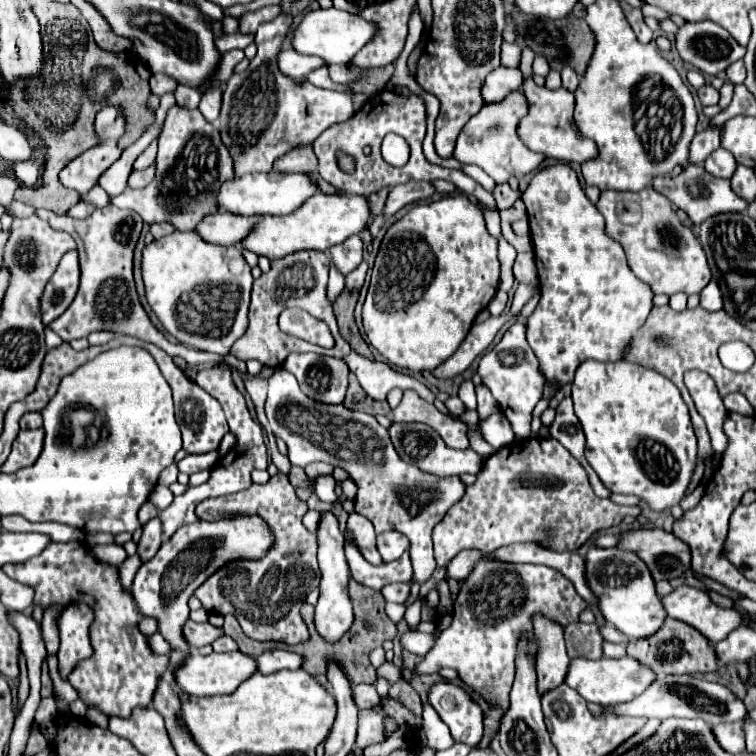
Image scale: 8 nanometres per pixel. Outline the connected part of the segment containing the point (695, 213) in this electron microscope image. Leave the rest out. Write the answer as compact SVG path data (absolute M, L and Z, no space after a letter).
M688 165L684 171L680 171L674 177L662 177L662 179L654 179L654 189L660 191L662 195L666 195L678 209L686 211L686 215L694 221L694 225L706 221L708 217L714 217L718 213L728 213L728 211L740 211L744 213L748 203L744 203L744 199L740 199L740 195L732 193L730 181L728 179L716 179L714 175L708 175L708 171L704 169L704 165Z

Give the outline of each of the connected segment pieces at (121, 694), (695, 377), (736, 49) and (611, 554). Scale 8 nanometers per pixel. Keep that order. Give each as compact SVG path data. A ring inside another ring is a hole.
M78 541L70 543L50 543L38 557L32 557L24 563L8 563L2 567L4 573L10 579L16 579L18 583L24 583L34 589L34 605L40 605L42 609L48 609L50 605L70 605L84 601L88 607L92 607L94 621L90 627L90 643L92 643L92 655L88 659L82 659L76 663L72 673L68 675L68 683L78 691L78 697L88 705L96 707L106 717L122 717L128 719L132 715L134 707L150 707L152 695L156 691L156 683L166 673L168 667L168 655L158 655L152 651L148 637L138 629L140 613L136 611L136 601L132 599L132 591L126 589L120 581L118 567L112 563L100 563L100 559L90 555L90 549Z
M688 371L684 375L684 383L696 403L698 413L706 421L710 439L712 439L712 449L716 453L722 453L726 449L726 435L722 431L722 421L726 417L726 407L722 403L720 393L716 391L714 379L708 373L702 371Z
M708 19L706 21L686 21L678 29L674 45L676 45L678 55L680 55L680 59L684 63L694 65L696 69L700 69L706 75L718 75L718 73L722 73L728 65L732 65L734 61L742 59L744 53L746 53L746 49L740 47L724 27L720 27L718 23L712 23Z
M590 549L586 561L586 583L598 599L598 611L628 639L642 639L656 633L666 619L666 611L658 601L654 579L648 567L630 551L620 549Z

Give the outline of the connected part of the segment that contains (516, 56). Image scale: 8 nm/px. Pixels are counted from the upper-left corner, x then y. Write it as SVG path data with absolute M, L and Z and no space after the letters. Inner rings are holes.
M504 43L502 45L502 65L504 67L520 67L520 57L522 57L522 47L518 43Z

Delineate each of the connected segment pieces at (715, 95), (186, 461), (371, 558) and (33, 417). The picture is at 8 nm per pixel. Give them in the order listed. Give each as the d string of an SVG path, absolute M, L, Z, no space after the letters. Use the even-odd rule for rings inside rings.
M704 85L698 89L698 97L700 97L702 105L718 105L720 93L712 85Z
M217 450L206 454L188 454L181 461L177 462L177 466L180 472L191 475L202 469L212 468L218 459Z
M350 513L346 529L348 529L348 537L352 539L352 543L356 543L356 547L360 547L360 553L364 553L364 559L372 565L380 565L382 559L380 559L380 553L374 543L376 533L374 533L372 523L358 513Z
M30 411L28 415L22 415L22 419L20 419L20 427L22 429L34 429L34 427L40 427L42 425L42 413L34 413L34 411Z

